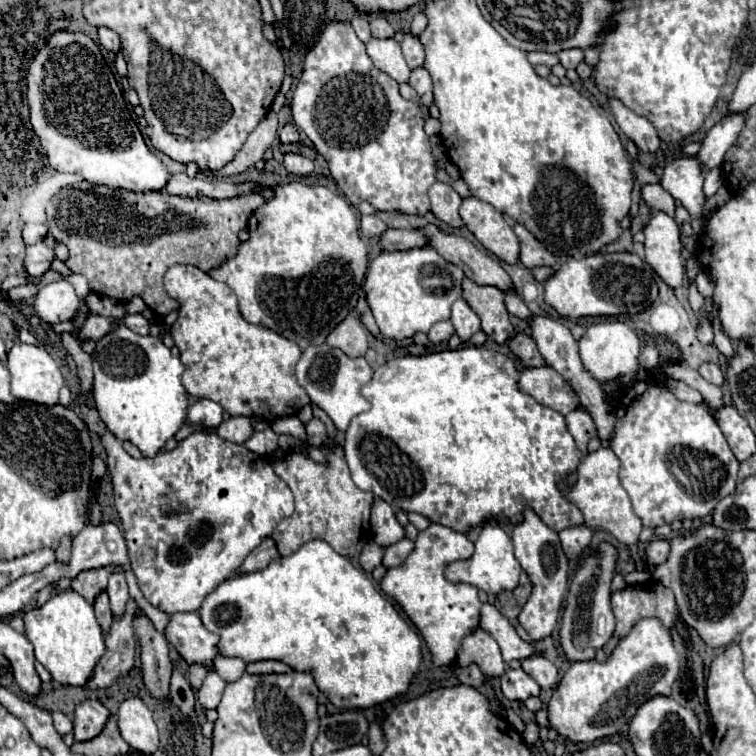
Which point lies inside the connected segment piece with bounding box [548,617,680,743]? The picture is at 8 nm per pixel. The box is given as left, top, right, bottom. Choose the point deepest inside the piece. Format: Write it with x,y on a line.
594,700

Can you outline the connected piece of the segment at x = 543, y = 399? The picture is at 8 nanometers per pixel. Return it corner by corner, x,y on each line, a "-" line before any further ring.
552,367
524,369
520,375
520,389
530,393
538,403
552,407
562,415
568,415
580,405
574,389

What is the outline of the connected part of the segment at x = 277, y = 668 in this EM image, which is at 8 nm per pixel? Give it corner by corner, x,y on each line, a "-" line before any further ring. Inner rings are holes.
254,661
254,663
248,663
246,671
254,673
254,675
262,675
262,673
292,673
292,669
282,661

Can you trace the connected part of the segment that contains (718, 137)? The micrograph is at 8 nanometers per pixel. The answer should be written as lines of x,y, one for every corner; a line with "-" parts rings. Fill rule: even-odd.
744,113
728,115
720,123
716,123
708,135
702,141
702,147
696,157
704,161
704,171
716,169
724,161
724,153
730,149
730,145
736,141
740,129
744,125

